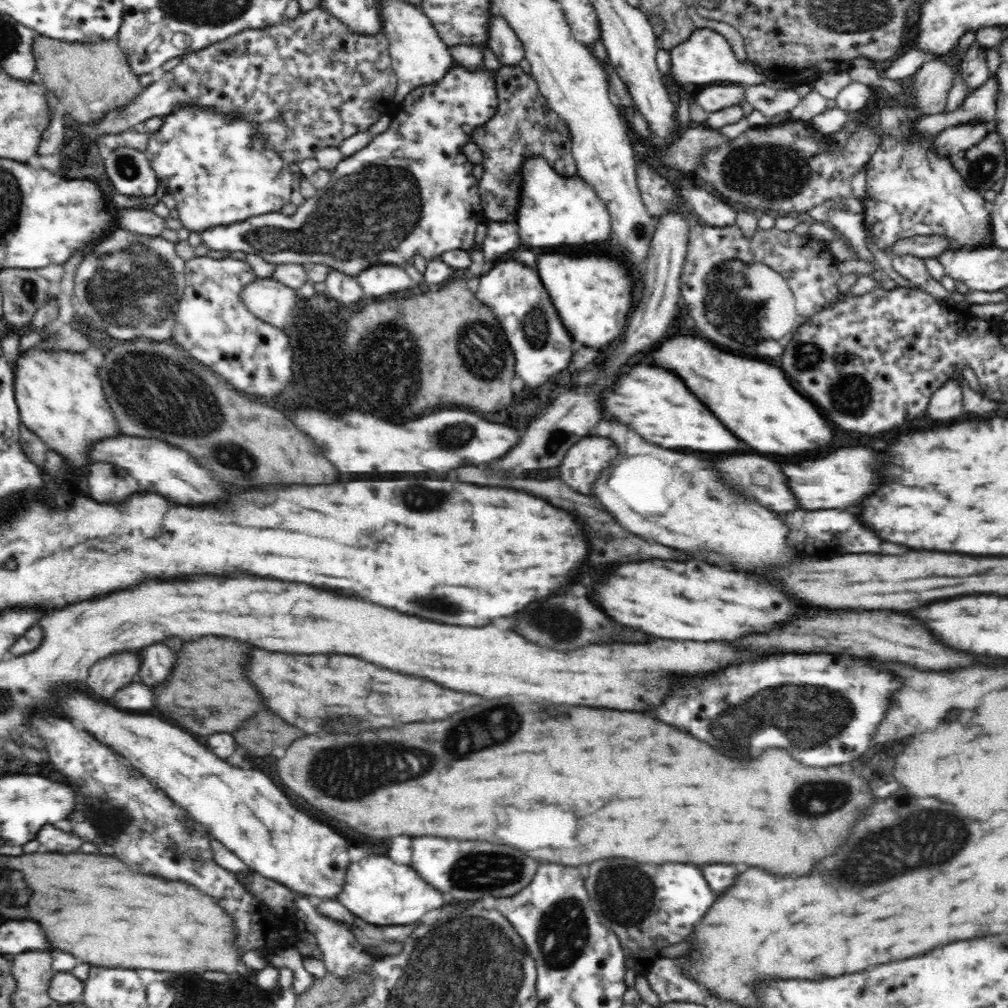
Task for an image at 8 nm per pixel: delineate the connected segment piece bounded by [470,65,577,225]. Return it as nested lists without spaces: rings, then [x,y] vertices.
[[[502,65],[495,73],[500,104],[490,120],[474,128],[470,140],[482,149],[483,175],[479,193],[484,216],[489,221],[516,225],[519,216],[522,162],[532,153],[546,157],[562,175],[575,175],[577,164],[572,154],[570,131],[566,123],[550,108],[531,75],[520,65]]]

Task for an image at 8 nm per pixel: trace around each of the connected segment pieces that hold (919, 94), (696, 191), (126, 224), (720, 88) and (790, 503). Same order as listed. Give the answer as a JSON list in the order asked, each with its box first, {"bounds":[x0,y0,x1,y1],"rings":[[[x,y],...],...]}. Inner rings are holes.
[{"bounds":[916,56,954,114],"rings":[[[936,56],[923,64],[916,74],[916,107],[920,105],[921,112],[940,114],[946,108],[947,96],[954,80],[953,70],[949,65],[949,57]]]},{"bounds":[685,186,737,228],"rings":[[[694,186],[687,189],[685,193],[687,203],[701,224],[725,228],[736,221],[737,213],[728,204],[718,202],[718,198],[714,198],[710,192]]]},{"bounds":[118,208,166,236],"rings":[[[124,208],[118,210],[118,228],[130,230],[140,236],[161,236],[166,229],[166,222],[152,211],[145,209]]]},{"bounds":[696,83,748,112],"rings":[[[742,83],[710,84],[696,95],[696,103],[708,112],[714,112],[732,105],[746,105],[744,90],[748,85]]]},{"bounds":[716,456,800,512],"rings":[[[730,456],[716,462],[716,470],[722,474],[724,482],[736,490],[746,492],[748,496],[756,498],[762,506],[774,512],[794,512],[800,510],[794,500],[790,500],[790,492],[786,492],[786,484],[782,484],[782,472],[778,472],[778,464],[760,458],[760,456]]]}]

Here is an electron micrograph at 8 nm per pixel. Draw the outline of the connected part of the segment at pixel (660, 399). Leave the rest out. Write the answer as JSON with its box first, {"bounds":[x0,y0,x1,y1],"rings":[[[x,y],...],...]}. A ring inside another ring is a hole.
{"bounds":[604,366,744,452],"rings":[[[634,366],[618,384],[604,394],[604,410],[610,418],[624,422],[634,428],[644,440],[654,442],[662,448],[686,448],[698,452],[738,452],[744,450],[700,400],[674,376],[654,366]]]}

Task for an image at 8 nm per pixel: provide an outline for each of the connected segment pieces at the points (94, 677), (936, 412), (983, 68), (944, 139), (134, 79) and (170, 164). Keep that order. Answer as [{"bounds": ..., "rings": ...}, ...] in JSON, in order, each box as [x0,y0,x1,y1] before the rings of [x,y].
[{"bounds":[86,650,142,700],"rings":[[[140,650],[110,655],[108,659],[99,660],[90,667],[86,686],[96,694],[96,698],[108,700],[133,679],[138,679],[140,664],[142,664]]]},{"bounds":[926,378,964,424],"rings":[[[950,378],[932,394],[926,412],[934,422],[940,422],[940,424],[958,420],[958,416],[964,414],[963,390],[958,379]]]},{"bounds":[961,41,991,93],"rings":[[[975,41],[962,56],[961,73],[968,93],[980,88],[991,76],[985,50]]]},{"bounds":[936,122,986,158],"rings":[[[966,122],[956,124],[946,130],[942,130],[936,139],[936,149],[942,155],[953,158],[959,152],[969,150],[970,147],[978,144],[986,135],[986,122]]]},{"bounds":[31,34,145,124],"rings":[[[36,34],[31,40],[31,54],[34,55],[39,83],[52,91],[59,98],[60,105],[64,106],[63,110],[68,110],[72,118],[81,124],[100,114],[100,110],[104,114],[126,105],[145,88],[140,83],[140,77],[127,66],[126,55],[116,40],[64,41]]]},{"bounds":[144,104,293,232],"rings":[[[182,104],[162,119],[161,127],[149,135],[144,153],[176,201],[179,220],[189,231],[200,232],[254,216],[281,213],[291,202],[293,175],[288,163],[266,145],[245,118]]]}]

